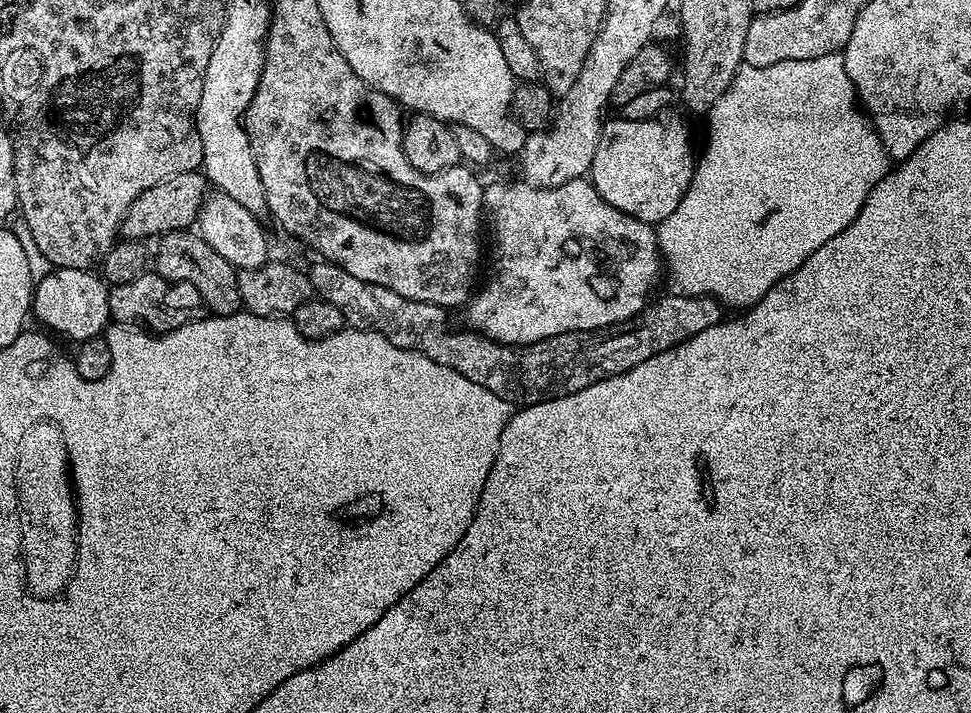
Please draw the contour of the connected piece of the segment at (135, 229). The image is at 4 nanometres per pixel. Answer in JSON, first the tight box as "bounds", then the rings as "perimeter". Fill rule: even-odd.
{"bounds":[123,171,210,242],"perimeter":[[[203,171],[174,174],[174,178],[166,178],[166,182],[158,182],[158,186],[150,186],[150,190],[134,198],[130,210],[124,215],[123,235],[129,240],[148,242],[151,236],[159,238],[168,232],[191,229],[197,223],[200,208],[209,192],[210,185]]]}

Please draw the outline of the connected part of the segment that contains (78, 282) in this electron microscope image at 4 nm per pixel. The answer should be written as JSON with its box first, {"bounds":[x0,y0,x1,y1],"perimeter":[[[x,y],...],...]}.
{"bounds":[31,267,112,342],"perimeter":[[[53,267],[52,272],[35,281],[31,315],[35,319],[37,316],[49,333],[57,337],[65,336],[73,342],[92,340],[101,335],[112,320],[108,301],[109,285],[94,273],[86,268]]]}

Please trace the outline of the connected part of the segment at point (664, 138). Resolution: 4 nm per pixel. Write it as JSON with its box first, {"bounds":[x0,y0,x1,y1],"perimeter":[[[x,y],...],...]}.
{"bounds":[590,115,697,226],"perimeter":[[[668,115],[652,120],[605,119],[590,173],[592,185],[610,206],[653,226],[659,226],[678,210],[697,162],[687,126],[678,117]]]}

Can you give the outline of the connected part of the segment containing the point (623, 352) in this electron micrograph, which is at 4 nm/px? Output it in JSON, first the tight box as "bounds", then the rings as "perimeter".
{"bounds":[307,258,726,406],"perimeter":[[[320,258],[315,262],[317,264],[312,269],[307,269],[308,283],[311,284],[313,293],[319,299],[330,302],[338,306],[338,310],[342,310],[347,327],[377,332],[390,342],[394,342],[394,346],[426,354],[426,358],[442,366],[450,366],[450,370],[458,370],[458,374],[470,378],[470,382],[478,382],[478,386],[486,386],[486,390],[493,392],[498,400],[507,400],[513,406],[537,404],[566,394],[574,394],[608,376],[622,374],[638,366],[638,362],[646,362],[646,358],[662,350],[670,350],[694,338],[694,334],[702,334],[702,330],[710,330],[710,326],[720,323],[726,316],[720,301],[712,296],[671,294],[672,296],[664,296],[661,300],[653,299],[648,307],[634,318],[621,320],[619,324],[612,324],[609,328],[596,328],[593,332],[567,332],[533,344],[517,344],[513,347],[510,344],[499,344],[489,336],[482,335],[479,330],[473,330],[467,326],[452,328],[451,322],[448,321],[449,313],[430,302],[414,302],[410,298],[402,298],[402,294],[394,294],[394,290],[386,290],[386,286],[362,282],[362,278],[354,278],[354,274],[346,274],[342,266],[332,264],[326,259]]]}

